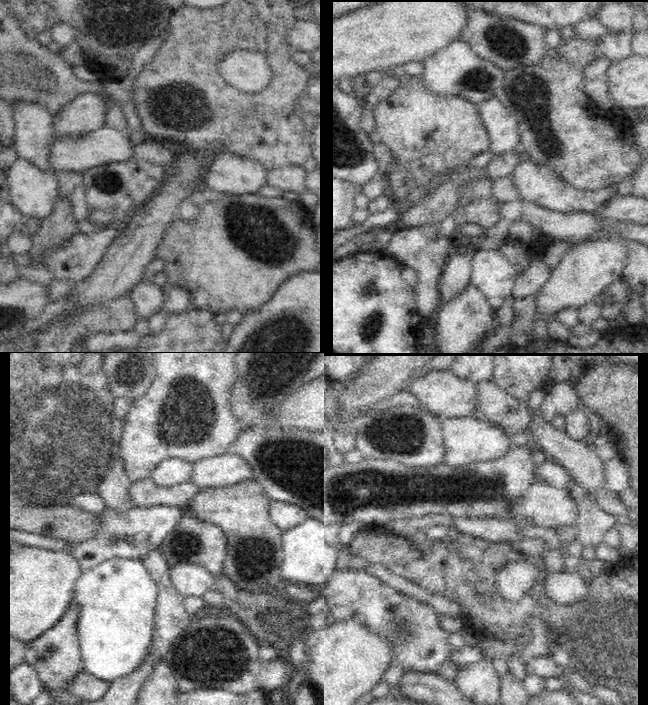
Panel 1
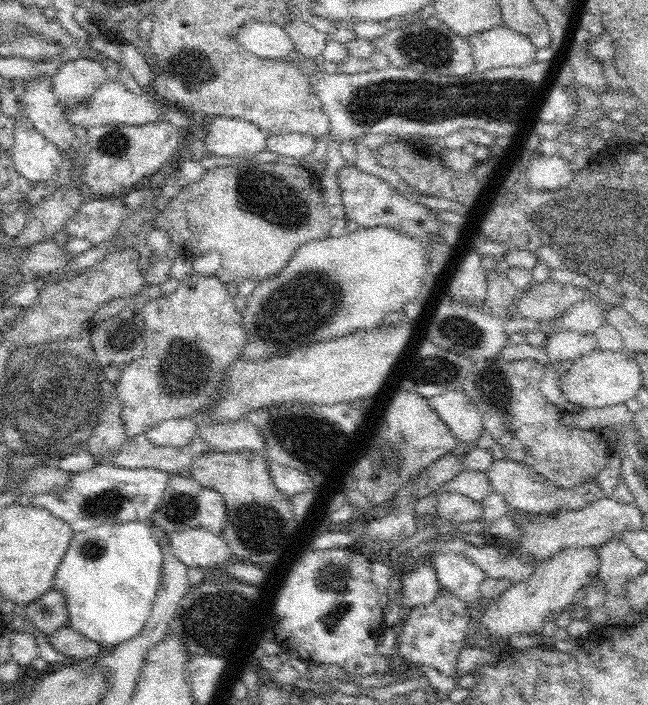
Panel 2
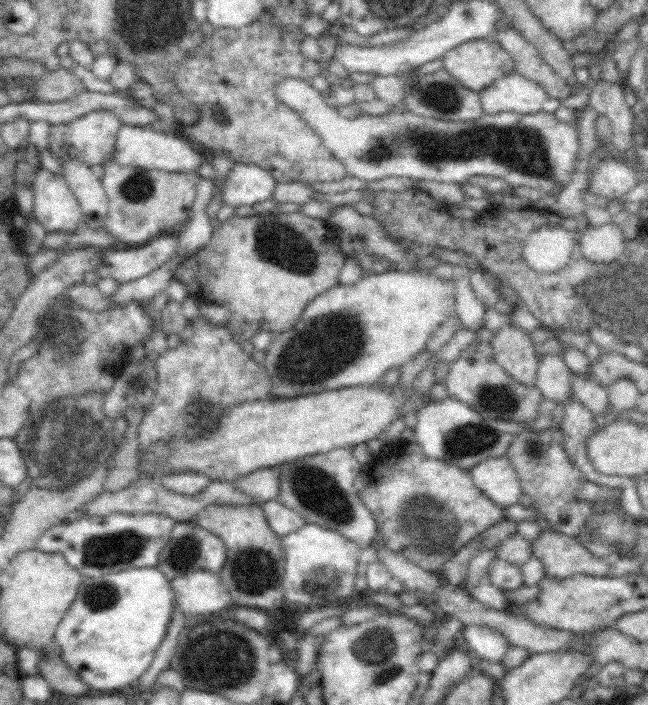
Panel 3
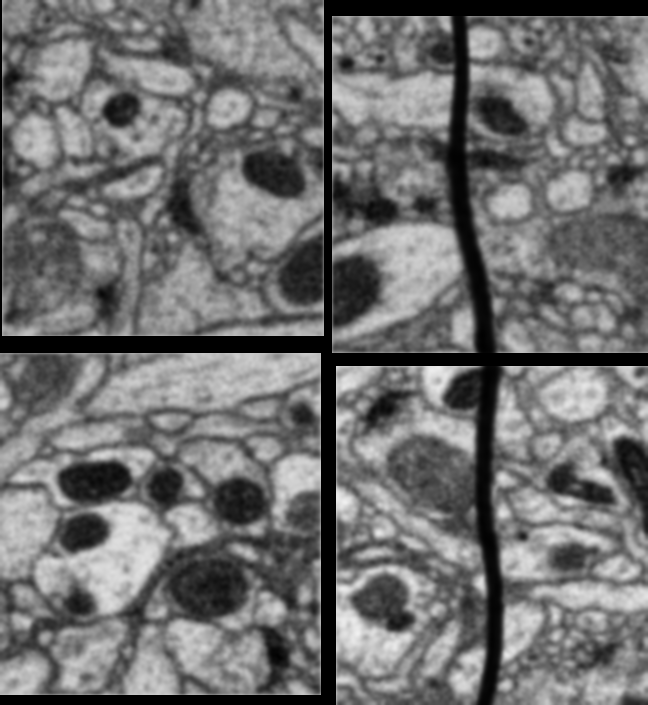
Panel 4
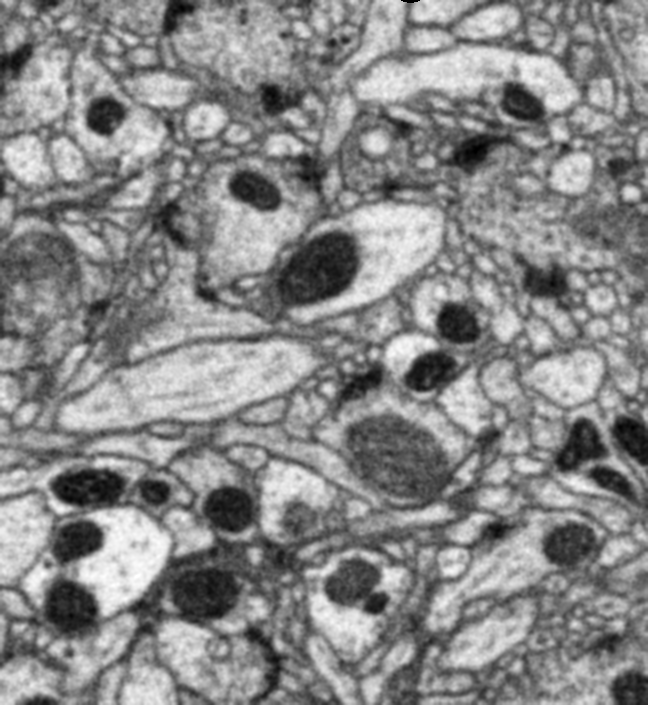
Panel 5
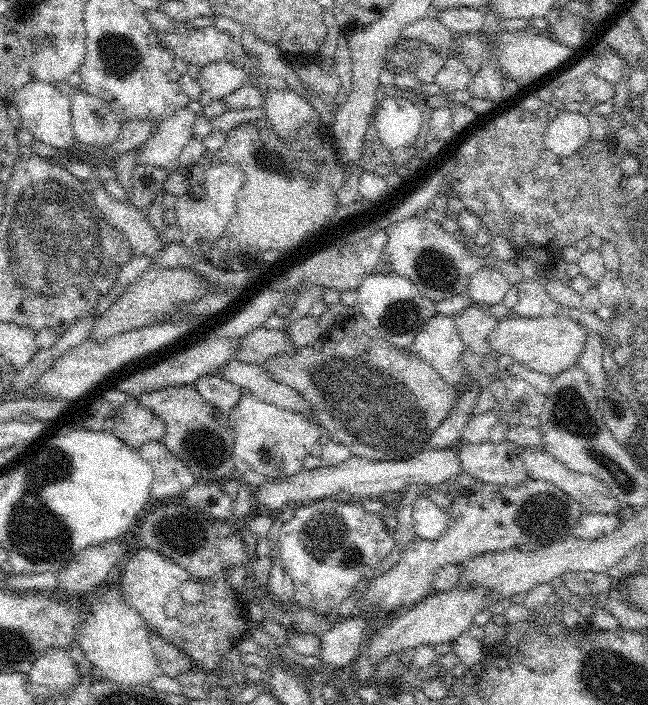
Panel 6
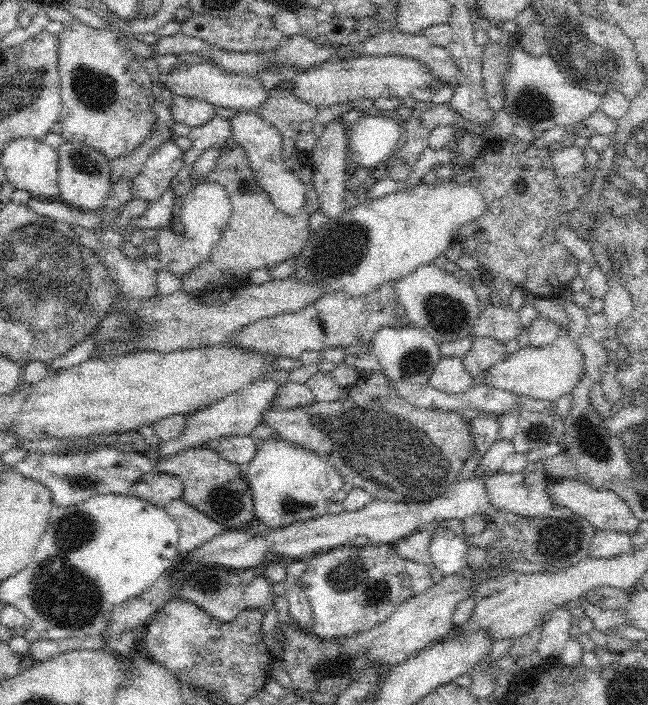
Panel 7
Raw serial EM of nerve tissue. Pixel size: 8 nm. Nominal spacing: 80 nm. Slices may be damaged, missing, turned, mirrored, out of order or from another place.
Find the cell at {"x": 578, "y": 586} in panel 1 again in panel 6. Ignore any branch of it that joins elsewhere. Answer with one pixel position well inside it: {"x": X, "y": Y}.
{"x": 570, "y": 130}

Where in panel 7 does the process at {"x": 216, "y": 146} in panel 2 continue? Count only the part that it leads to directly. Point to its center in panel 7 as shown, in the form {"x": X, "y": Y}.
{"x": 193, "y": 112}

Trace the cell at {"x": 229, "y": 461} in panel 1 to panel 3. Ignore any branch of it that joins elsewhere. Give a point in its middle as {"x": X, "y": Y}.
{"x": 265, "y": 485}

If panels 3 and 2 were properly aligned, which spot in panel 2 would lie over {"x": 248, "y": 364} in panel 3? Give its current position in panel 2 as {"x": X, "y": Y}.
{"x": 234, "y": 314}

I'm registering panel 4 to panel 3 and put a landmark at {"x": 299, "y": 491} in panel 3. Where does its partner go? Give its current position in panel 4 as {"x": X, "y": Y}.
{"x": 287, "y": 423}

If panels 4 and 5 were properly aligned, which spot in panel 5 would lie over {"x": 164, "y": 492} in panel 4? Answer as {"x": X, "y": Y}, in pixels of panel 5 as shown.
{"x": 158, "y": 502}

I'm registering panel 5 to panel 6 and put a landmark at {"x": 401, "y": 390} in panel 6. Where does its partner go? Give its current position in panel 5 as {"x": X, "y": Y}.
{"x": 422, "y": 437}

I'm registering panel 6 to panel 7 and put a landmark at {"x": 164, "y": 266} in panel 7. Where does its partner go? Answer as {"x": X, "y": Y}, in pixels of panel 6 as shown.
{"x": 180, "y": 233}

